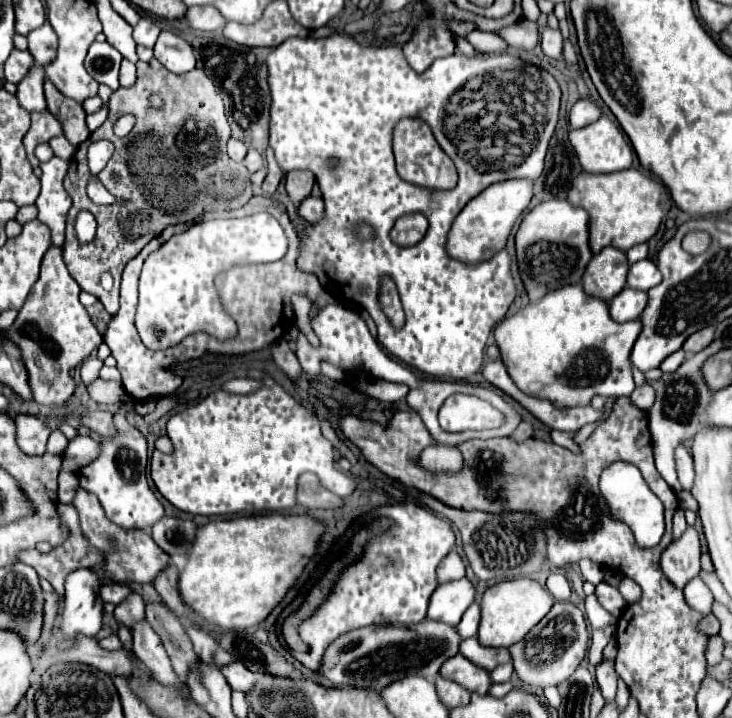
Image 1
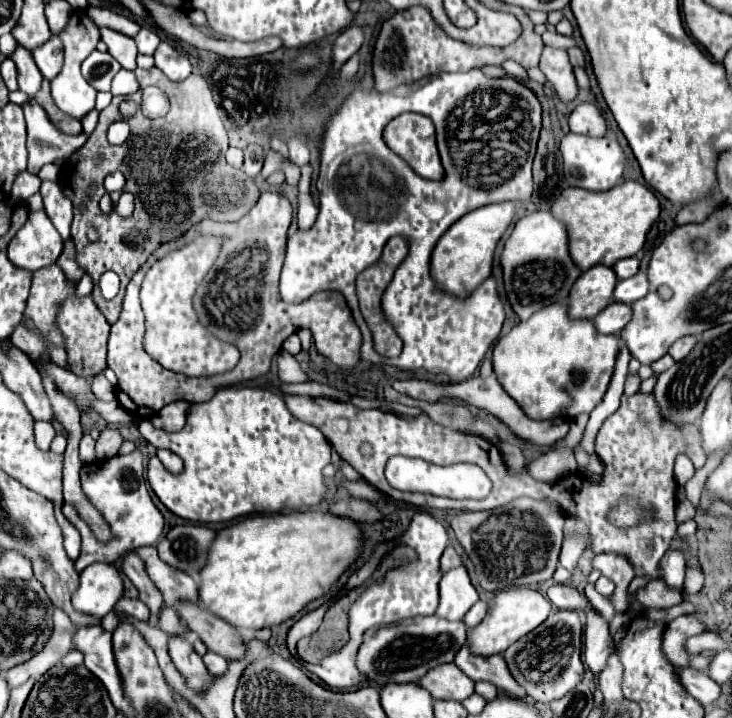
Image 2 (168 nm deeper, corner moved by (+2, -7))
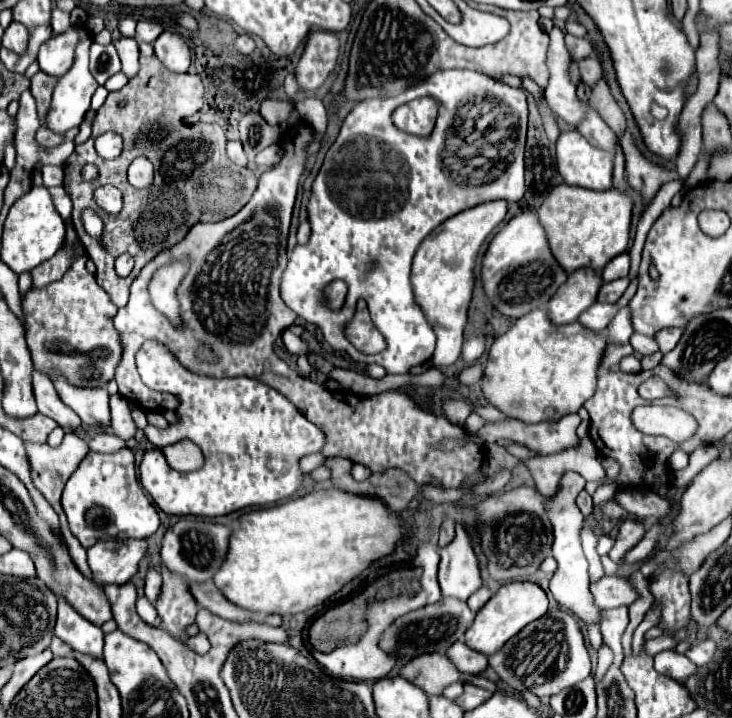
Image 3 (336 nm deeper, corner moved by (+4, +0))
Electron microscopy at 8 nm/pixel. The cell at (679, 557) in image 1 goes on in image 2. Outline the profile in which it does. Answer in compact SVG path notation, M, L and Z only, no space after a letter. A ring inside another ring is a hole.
M658 579L658 581L650 581L646 587L636 591L636 599L646 607L656 607L656 609L666 609L672 605L682 603L682 589L674 589L668 587L666 581Z

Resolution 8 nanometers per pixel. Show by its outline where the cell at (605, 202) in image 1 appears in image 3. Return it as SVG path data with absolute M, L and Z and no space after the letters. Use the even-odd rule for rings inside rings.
M560 184L546 196L542 206L538 208L538 220L546 230L546 238L554 258L568 274L578 268L592 268L600 274L616 254L628 250L632 198L614 188L606 192L594 192Z

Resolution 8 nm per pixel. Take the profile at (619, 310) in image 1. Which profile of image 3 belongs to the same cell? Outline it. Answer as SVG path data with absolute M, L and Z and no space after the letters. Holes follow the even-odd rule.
M594 302L580 318L578 322L582 326L586 326L588 330L594 330L594 332L602 332L608 328L610 320L616 316L620 308L616 304L602 304L602 302Z

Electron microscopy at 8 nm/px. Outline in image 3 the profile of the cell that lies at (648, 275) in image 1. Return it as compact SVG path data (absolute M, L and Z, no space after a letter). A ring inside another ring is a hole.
M620 278L620 280L614 280L614 282L606 282L600 286L600 292L598 292L598 302L618 302L618 298L624 294L624 290L628 288L628 278Z

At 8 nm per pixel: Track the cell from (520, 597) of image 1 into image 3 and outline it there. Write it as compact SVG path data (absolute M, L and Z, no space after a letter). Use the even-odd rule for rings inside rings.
M510 582L504 584L476 614L472 626L466 630L466 644L486 656L500 650L514 634L518 634L532 620L542 618L548 612L546 592L532 582Z

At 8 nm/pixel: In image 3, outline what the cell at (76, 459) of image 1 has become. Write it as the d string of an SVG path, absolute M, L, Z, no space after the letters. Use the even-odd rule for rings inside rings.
M112 396L110 398L110 410L112 410L112 430L116 436L130 440L136 434L136 424L130 416L130 408L128 402L122 396Z

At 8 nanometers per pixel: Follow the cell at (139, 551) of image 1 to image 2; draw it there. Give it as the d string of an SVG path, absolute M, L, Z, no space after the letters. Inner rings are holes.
M140 547L136 549L136 553L144 561L148 575L160 589L166 605L174 607L176 601L180 601L180 597L188 597L188 601L198 603L198 585L188 573L164 563L154 547Z

